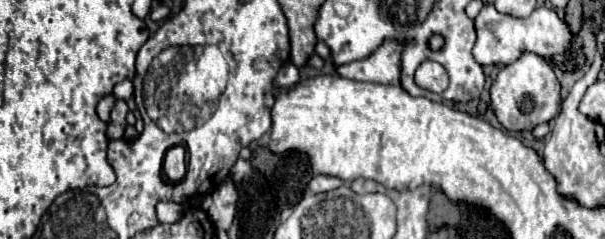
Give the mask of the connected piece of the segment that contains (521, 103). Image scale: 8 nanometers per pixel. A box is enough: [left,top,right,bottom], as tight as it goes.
[491,52,559,132]

